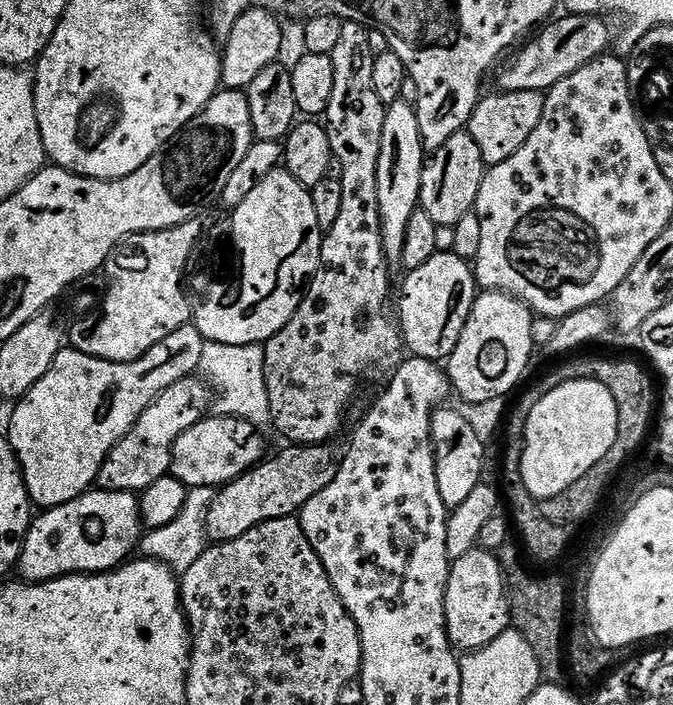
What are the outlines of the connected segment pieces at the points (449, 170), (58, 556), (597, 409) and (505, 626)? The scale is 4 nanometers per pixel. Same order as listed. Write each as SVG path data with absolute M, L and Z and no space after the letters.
M466 130L456 132L438 151L431 153L423 165L419 207L430 214L437 226L456 225L467 212L475 209L485 171L486 165L482 150L478 150L478 142L474 142Z
M107 486L100 489L81 492L70 502L59 504L56 508L41 511L33 519L28 528L28 536L24 540L24 549L20 551L18 572L28 582L54 580L58 576L69 574L97 574L111 572L125 559L125 544L135 545L142 536L140 518L140 498L135 491L122 492Z
M597 380L563 381L529 412L520 458L526 490L537 502L563 497L568 488L607 458L617 436L614 393Z
M473 550L464 557L451 561L448 570L448 585L444 588L444 627L453 649L475 650L484 648L490 642L494 642L494 638L498 638L498 634L509 631L508 597L505 574L491 551Z

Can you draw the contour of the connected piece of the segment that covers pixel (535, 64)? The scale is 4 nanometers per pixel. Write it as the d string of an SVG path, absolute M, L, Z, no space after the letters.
M564 14L561 20L556 18L545 23L519 49L521 52L517 54L516 61L501 74L500 85L498 85L499 91L534 90L535 92L547 93L548 89L554 87L558 82L562 82L562 78L574 74L580 68L585 68L591 60L596 60L599 56L605 55L611 49L608 48L611 44L613 47L614 32L612 36L612 32L604 20L607 19L603 15L577 16L575 14Z

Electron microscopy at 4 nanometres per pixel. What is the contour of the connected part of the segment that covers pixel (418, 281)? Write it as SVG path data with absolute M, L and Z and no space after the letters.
M438 250L422 266L411 269L404 280L404 293L400 296L400 316L398 327L402 333L403 343L409 348L412 356L422 356L425 360L437 362L447 361L452 355L454 346L458 346L458 338L462 338L462 330L472 313L472 307L478 295L476 273L473 265L463 260L459 254L451 250Z

